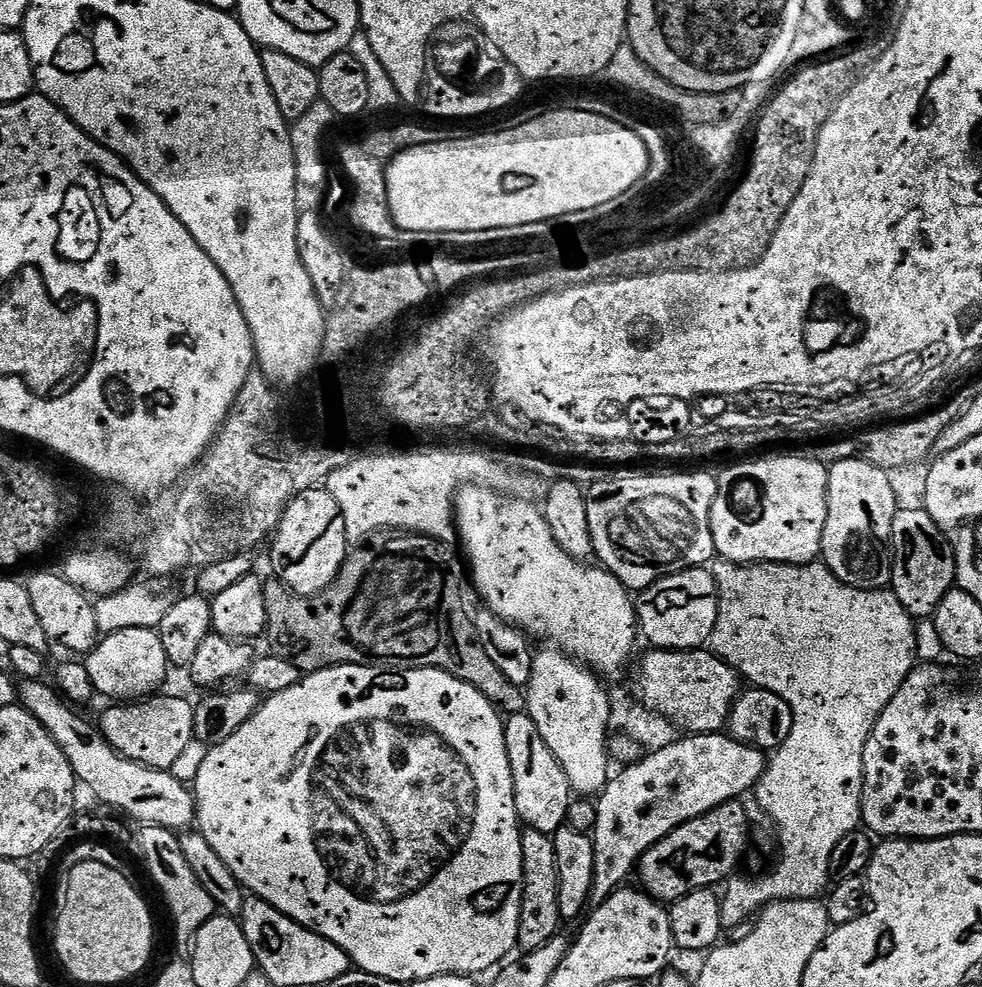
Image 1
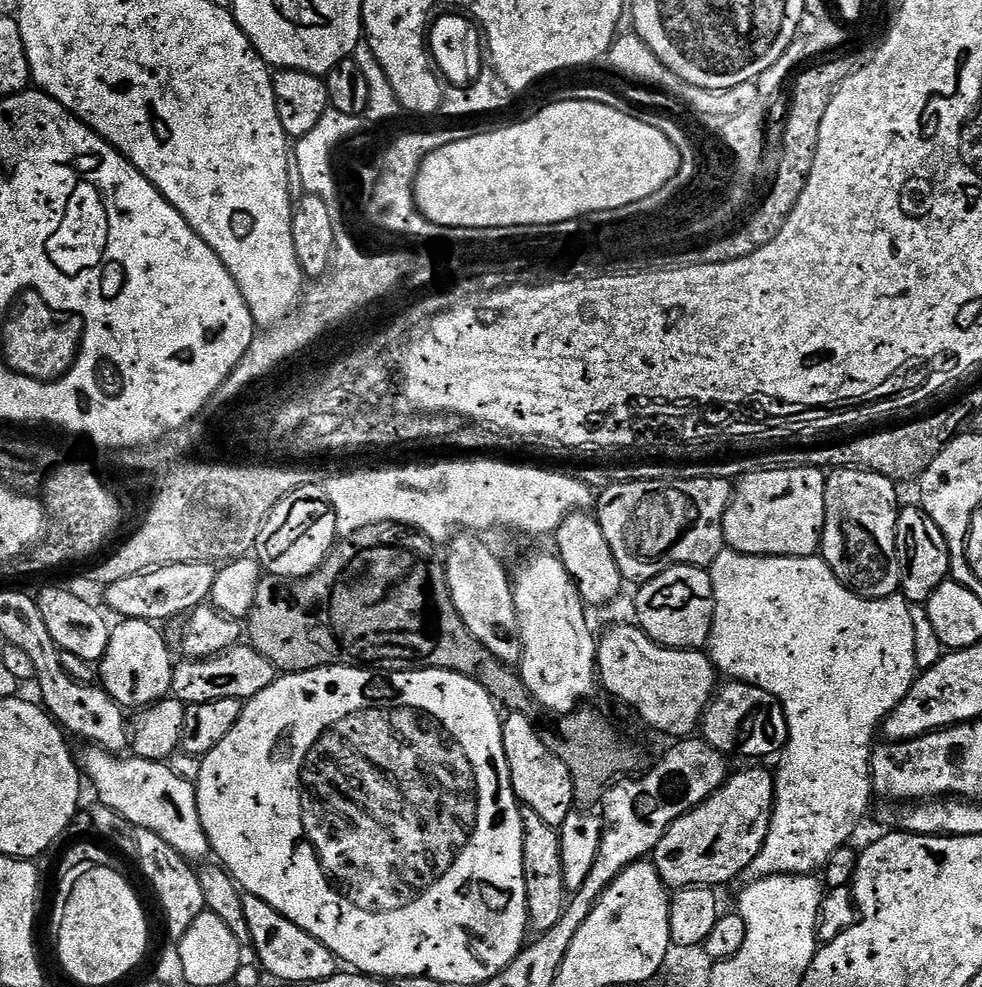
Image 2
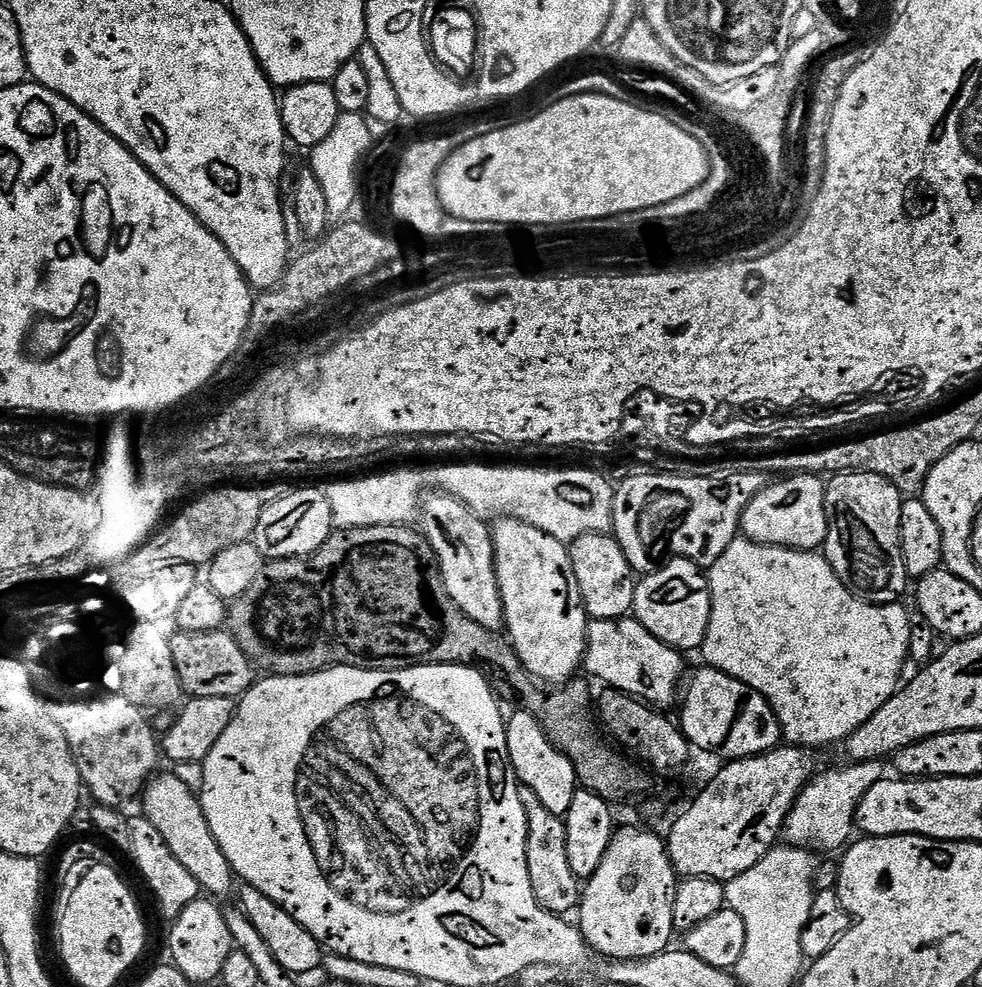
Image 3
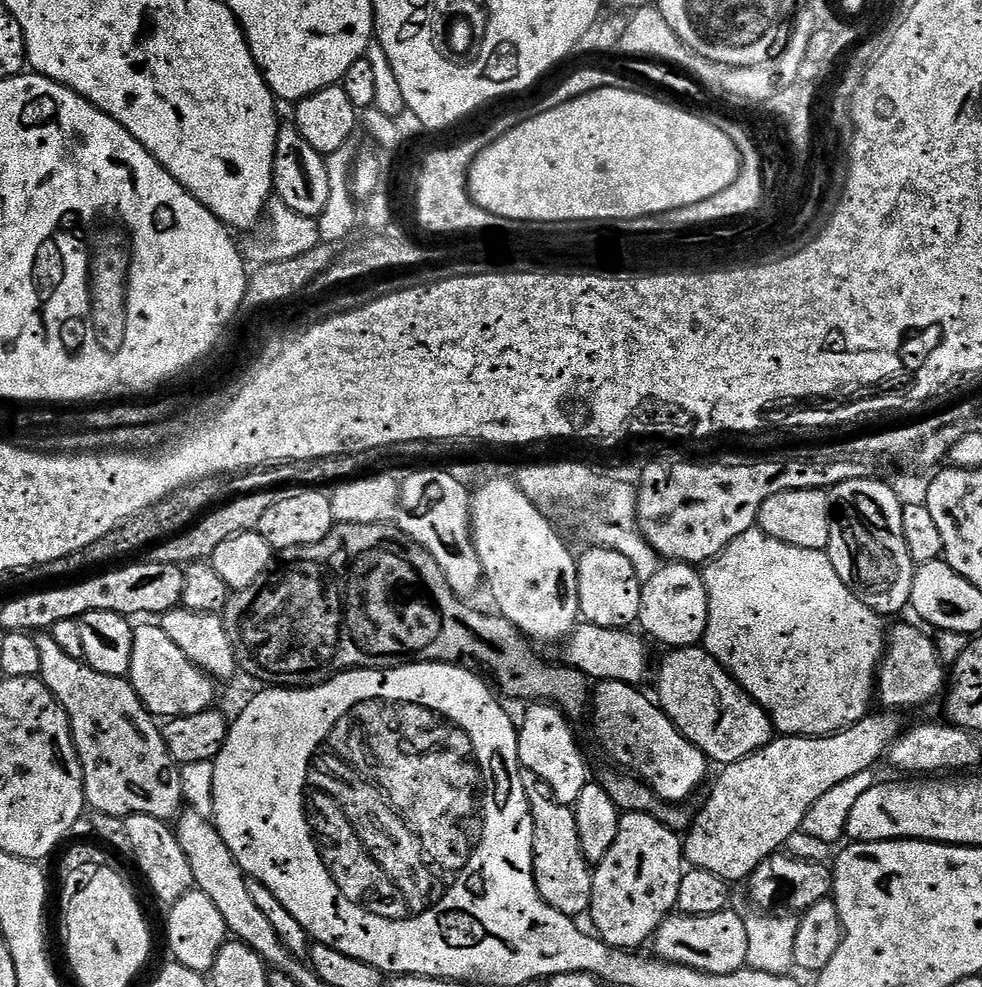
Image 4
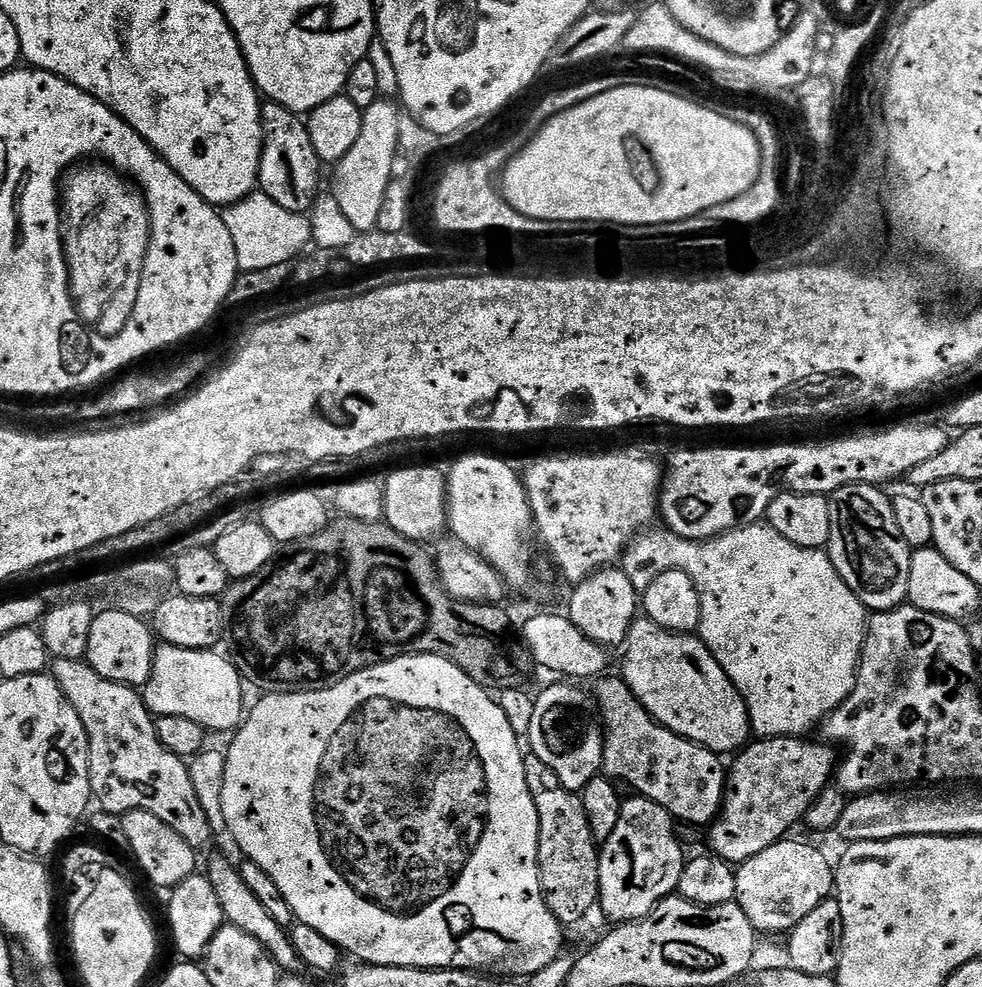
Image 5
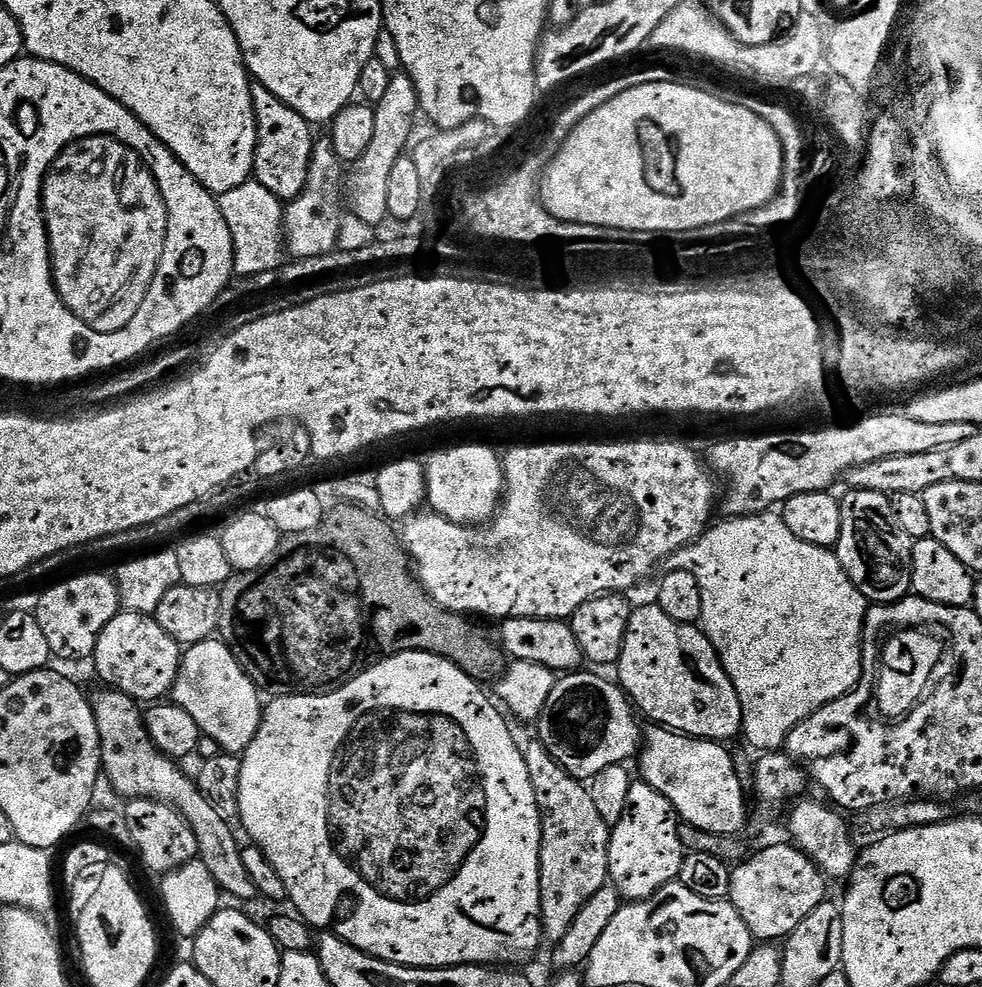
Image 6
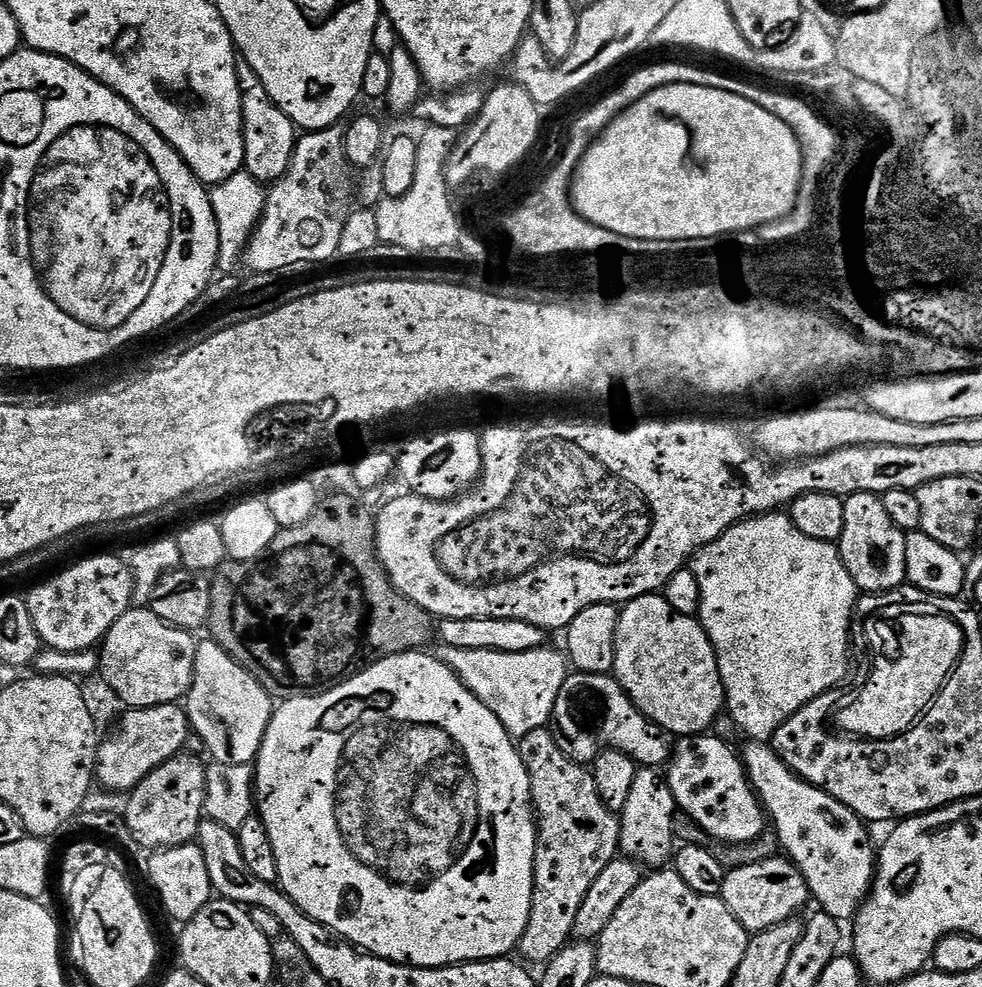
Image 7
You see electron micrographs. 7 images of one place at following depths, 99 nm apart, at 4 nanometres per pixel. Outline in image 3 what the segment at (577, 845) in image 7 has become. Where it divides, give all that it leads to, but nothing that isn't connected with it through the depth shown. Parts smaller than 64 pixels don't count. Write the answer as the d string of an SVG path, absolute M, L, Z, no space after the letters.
M521 787L520 797L522 806L526 810L526 870L530 870L530 886L534 890L534 898L548 912L554 913L555 916L567 917L568 912L575 913L580 906L580 897L582 895L582 882L574 874L570 866L569 851L566 850L566 826L564 825L563 816L550 814L546 806L542 806L542 801L536 797L534 790Z

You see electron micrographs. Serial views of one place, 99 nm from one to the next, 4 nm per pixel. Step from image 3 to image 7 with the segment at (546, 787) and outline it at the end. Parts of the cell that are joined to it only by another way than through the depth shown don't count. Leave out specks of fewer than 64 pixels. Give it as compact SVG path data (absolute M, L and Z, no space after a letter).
M573 671L560 691L552 720L560 749L571 760L585 766L591 765L609 748L625 752L637 765L657 770L663 769L674 755L669 733L636 709L620 681L612 674Z

